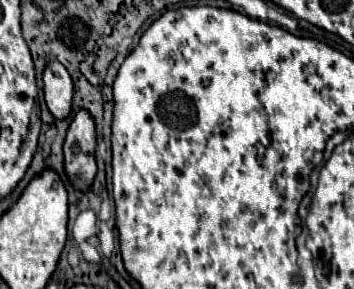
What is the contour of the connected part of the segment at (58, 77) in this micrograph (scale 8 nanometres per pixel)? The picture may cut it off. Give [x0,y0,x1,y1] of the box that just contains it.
[44,62,74,120]

